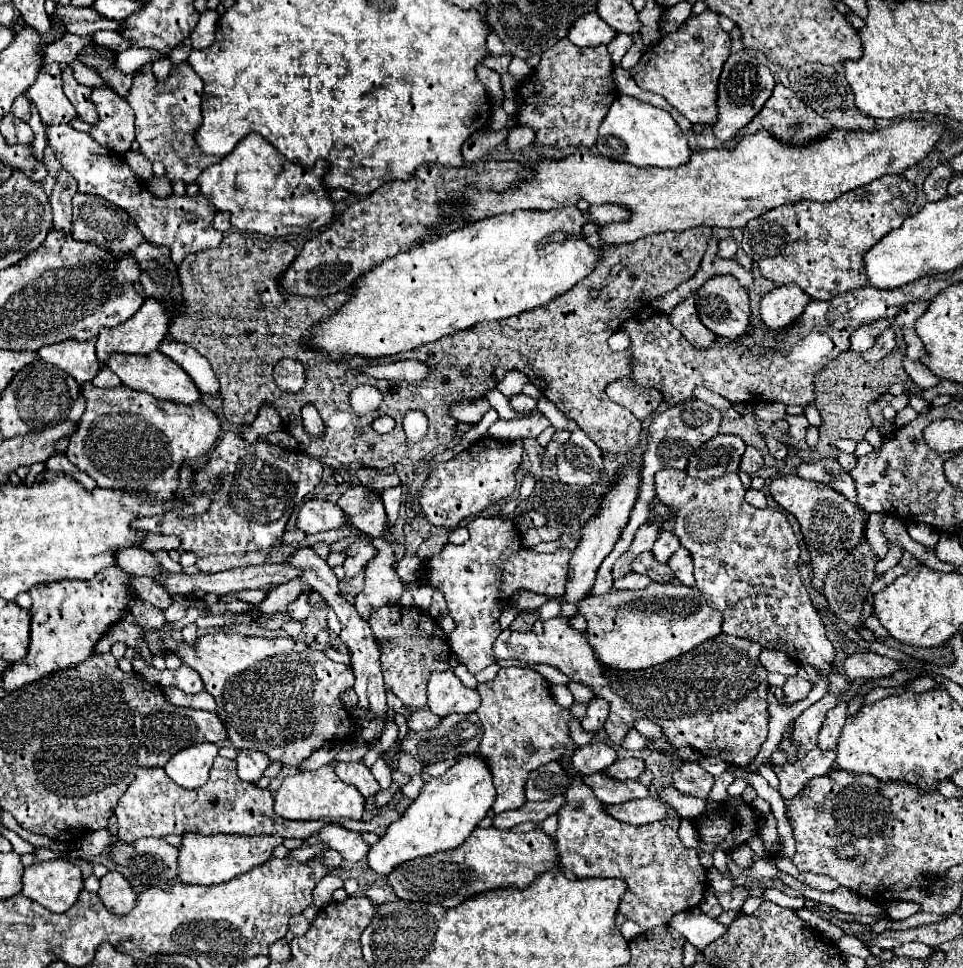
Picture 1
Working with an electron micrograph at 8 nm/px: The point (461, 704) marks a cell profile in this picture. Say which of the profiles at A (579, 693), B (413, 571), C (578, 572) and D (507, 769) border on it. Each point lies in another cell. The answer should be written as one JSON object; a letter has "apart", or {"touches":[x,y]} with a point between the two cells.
{"A":"apart","B":"apart","C":"apart","D":{"touches":[480,699]}}

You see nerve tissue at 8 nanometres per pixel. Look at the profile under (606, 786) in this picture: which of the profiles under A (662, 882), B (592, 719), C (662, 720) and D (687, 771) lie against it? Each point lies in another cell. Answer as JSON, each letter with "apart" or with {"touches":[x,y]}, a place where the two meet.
{"A":{"touches":[592,791]},"B":"apart","C":"apart","D":"apart"}

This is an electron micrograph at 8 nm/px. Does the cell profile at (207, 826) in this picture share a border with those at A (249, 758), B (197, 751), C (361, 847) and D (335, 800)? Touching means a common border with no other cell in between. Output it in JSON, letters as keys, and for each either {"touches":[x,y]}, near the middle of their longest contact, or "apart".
{"A":{"touches":[241,778]},"B":{"touches":[189,788]},"C":{"touches":[335,824]},"D":{"touches":[312,819]}}

